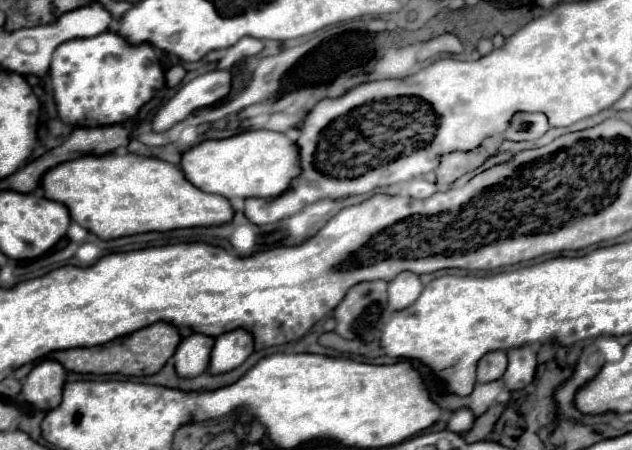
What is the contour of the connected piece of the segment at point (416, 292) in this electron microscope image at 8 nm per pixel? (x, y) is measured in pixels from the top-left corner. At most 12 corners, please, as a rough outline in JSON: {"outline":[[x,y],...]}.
{"outline":[[414,273],[388,283],[388,311],[412,305],[422,293]]}

